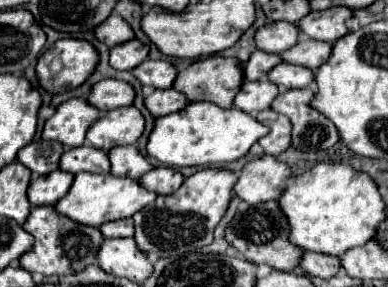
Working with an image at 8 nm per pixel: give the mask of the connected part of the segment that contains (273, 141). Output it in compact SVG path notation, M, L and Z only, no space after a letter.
M263 110L255 118L269 128L269 134L257 140L261 144L261 148L265 150L265 154L277 156L277 154L285 152L291 144L291 138L289 138L291 136L291 122L287 122L287 118L283 114L277 114L271 110Z

